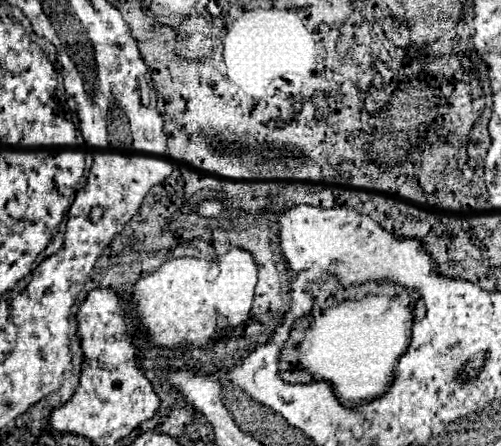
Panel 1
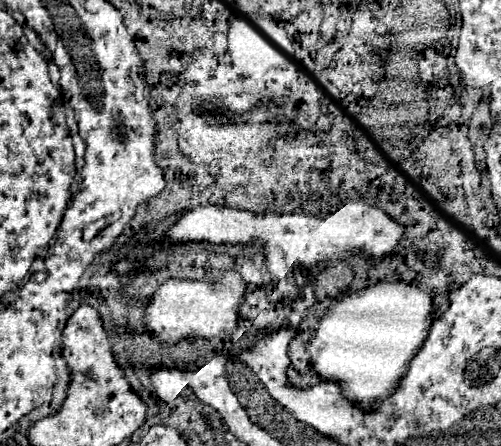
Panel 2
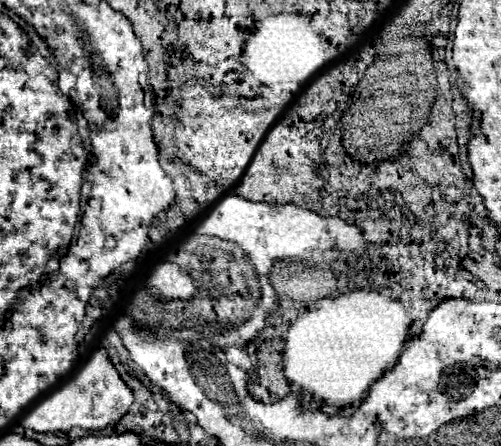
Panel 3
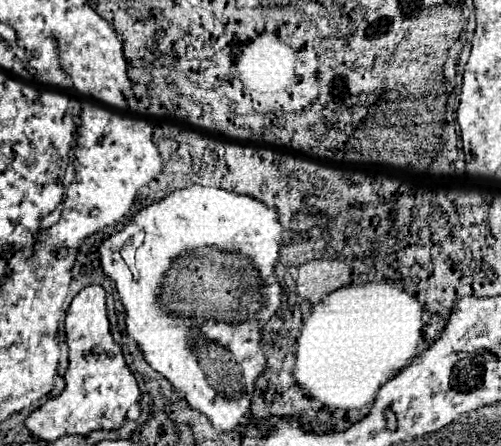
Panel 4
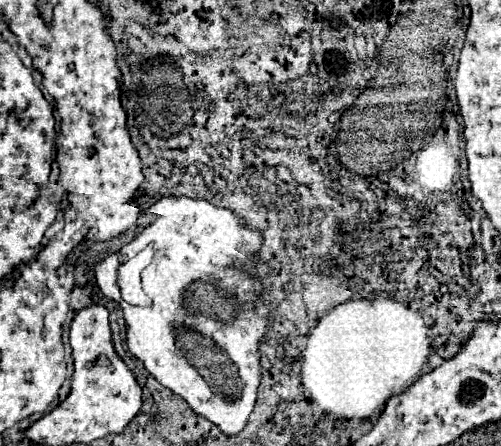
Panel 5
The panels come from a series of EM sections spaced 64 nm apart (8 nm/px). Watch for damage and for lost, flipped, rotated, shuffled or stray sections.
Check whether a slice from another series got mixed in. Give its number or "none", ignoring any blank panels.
none

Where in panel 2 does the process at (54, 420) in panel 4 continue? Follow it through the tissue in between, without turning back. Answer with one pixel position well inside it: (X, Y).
(100, 412)

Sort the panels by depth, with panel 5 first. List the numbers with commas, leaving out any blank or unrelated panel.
5, 4, 3, 2, 1

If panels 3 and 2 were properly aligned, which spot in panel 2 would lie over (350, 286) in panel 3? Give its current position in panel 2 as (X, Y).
(375, 274)

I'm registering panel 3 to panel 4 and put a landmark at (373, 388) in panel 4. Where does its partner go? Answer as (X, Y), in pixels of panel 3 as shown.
(361, 388)

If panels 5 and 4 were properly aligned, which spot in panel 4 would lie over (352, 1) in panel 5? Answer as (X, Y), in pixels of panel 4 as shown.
(354, 24)

